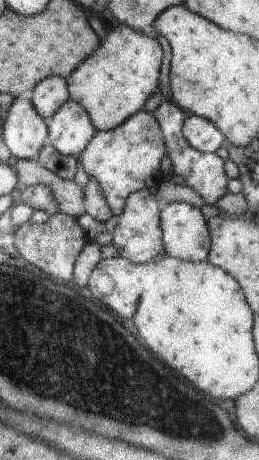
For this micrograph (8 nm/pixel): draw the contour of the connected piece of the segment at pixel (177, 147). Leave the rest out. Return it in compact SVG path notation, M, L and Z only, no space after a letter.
M165 99L159 104L153 115L162 128L166 155L171 159L172 170L176 174L176 179L178 178L183 184L198 192L207 205L214 205L218 198L228 192L226 186L229 178L223 168L225 160L219 157L217 153L204 153L197 150L187 142L182 133L187 114L174 101L170 102Z

